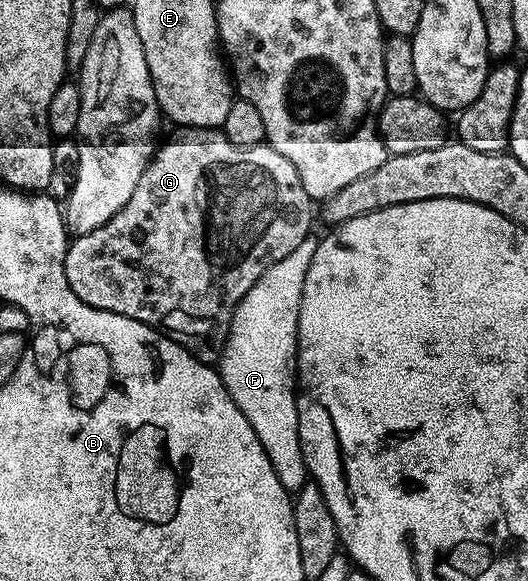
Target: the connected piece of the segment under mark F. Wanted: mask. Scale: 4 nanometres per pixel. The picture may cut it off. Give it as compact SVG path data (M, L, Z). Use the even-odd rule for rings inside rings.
M308 236L284 260L272 264L234 310L230 334L220 354L220 373L234 402L256 432L280 484L294 492L308 478L298 435L298 313L304 276L319 239Z

